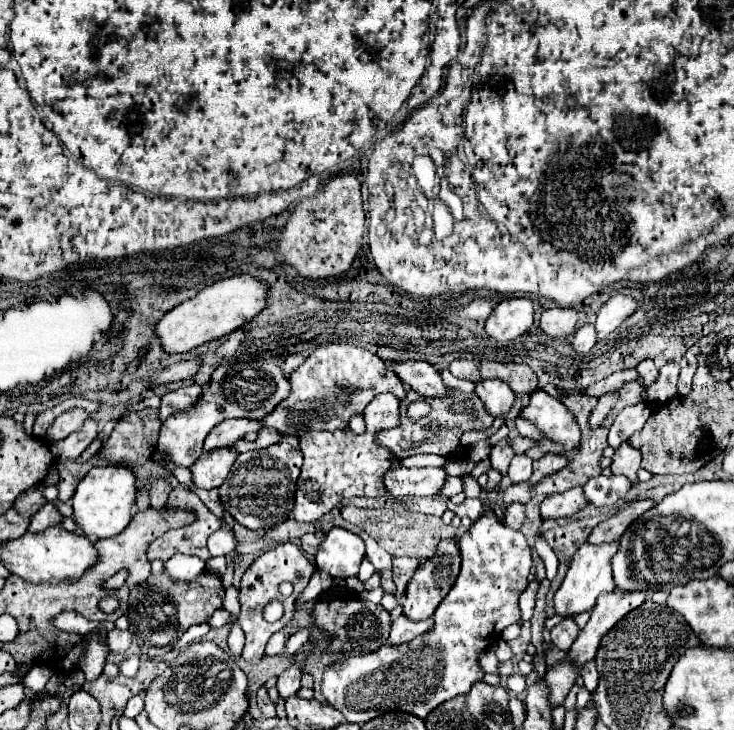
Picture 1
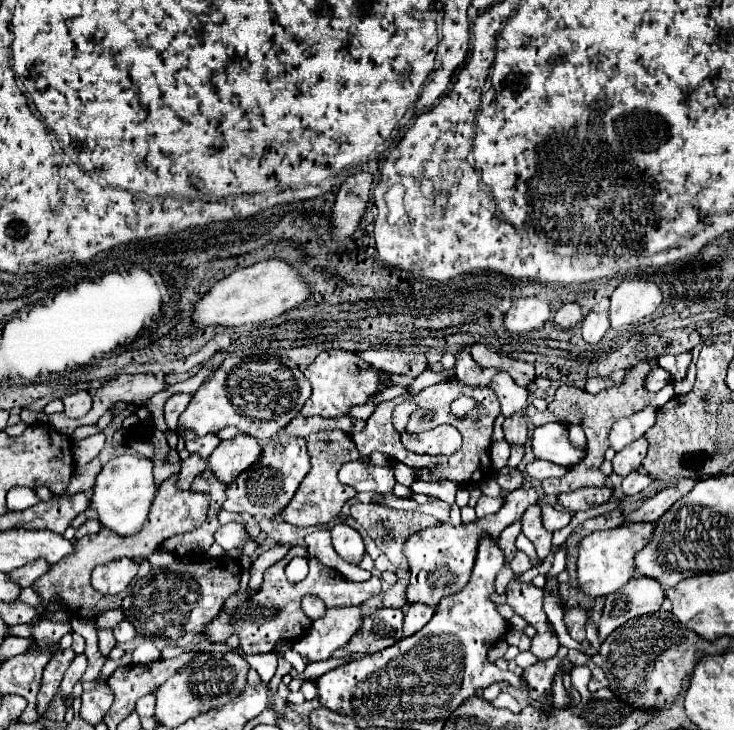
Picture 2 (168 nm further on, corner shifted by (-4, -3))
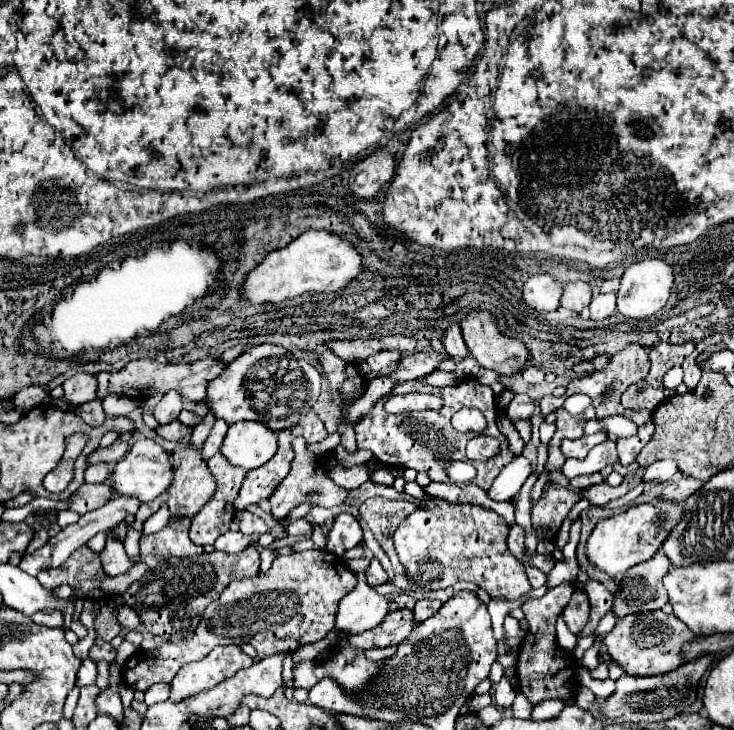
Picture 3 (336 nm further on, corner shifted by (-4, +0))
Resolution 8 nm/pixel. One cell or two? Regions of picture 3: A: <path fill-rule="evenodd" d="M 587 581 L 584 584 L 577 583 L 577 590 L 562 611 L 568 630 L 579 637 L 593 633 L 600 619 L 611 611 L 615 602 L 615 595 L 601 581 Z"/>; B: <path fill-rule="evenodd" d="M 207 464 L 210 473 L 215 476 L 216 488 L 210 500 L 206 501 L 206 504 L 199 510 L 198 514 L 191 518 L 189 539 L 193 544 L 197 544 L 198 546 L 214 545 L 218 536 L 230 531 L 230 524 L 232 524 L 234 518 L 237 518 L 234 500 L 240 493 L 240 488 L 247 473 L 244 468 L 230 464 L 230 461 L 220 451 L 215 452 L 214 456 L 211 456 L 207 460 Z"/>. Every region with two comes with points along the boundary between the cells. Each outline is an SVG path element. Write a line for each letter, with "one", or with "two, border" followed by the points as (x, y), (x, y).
A: two, border (577, 589), (581, 588), (586, 593), (590, 607), (590, 616), (579, 635)
B: one

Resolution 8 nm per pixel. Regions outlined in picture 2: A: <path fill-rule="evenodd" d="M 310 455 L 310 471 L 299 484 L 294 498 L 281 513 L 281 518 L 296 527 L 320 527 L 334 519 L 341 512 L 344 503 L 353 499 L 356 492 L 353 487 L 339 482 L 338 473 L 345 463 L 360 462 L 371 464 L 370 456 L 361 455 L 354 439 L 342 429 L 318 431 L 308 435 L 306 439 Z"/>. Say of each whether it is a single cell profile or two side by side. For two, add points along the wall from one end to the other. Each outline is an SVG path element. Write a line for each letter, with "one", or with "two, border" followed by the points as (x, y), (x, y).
A: one

